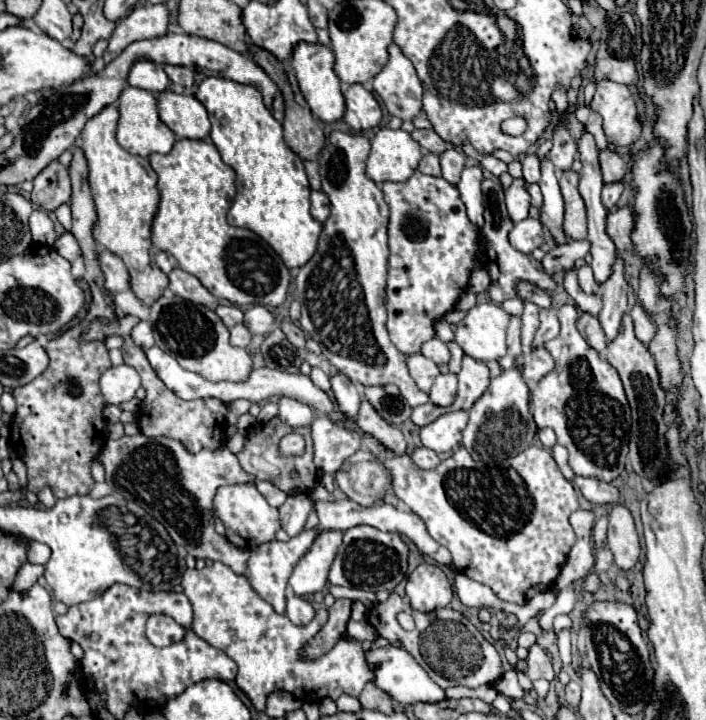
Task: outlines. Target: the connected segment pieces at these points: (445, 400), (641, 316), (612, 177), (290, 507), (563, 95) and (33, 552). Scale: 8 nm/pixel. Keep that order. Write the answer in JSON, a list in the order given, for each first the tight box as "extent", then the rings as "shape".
[{"extent":[429,373,457,407],"shape":[[[447,373],[447,375],[439,375],[435,379],[429,399],[431,399],[431,403],[435,403],[439,407],[447,407],[455,401],[455,393],[457,393],[457,375]]]},{"extent":[631,307,657,345],"shape":[[[633,307],[631,309],[631,317],[635,323],[635,335],[643,345],[649,345],[653,341],[653,337],[657,335],[657,327],[651,323],[651,319],[643,313],[641,307]]]},{"extent":[599,149,625,183],"shape":[[[605,149],[603,153],[599,153],[599,161],[601,161],[601,171],[603,171],[603,183],[623,181],[625,163],[621,161],[621,157],[615,151]]]},{"extent":[279,495,313,537],"shape":[[[291,495],[279,507],[281,527],[289,537],[295,537],[305,529],[305,521],[311,509],[313,509],[313,501],[309,495]]]},{"extent":[551,87,567,117],"shape":[[[557,87],[555,91],[553,91],[553,97],[551,97],[553,101],[555,101],[555,105],[557,105],[557,113],[559,113],[559,117],[565,113],[565,109],[567,109],[567,91],[563,89],[563,87]]]},{"extent":[27,541,51,563],"shape":[[[29,541],[29,550],[27,552],[27,561],[29,563],[47,563],[51,557],[51,549],[37,541]]]}]

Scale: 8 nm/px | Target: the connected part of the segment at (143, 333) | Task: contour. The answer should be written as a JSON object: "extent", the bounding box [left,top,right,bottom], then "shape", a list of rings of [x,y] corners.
{"extent":[131,321,155,349],"shape":[[[139,321],[133,331],[131,331],[131,337],[133,341],[141,347],[141,349],[149,349],[155,345],[155,339],[153,339],[153,331],[151,331],[151,325],[147,321]]]}

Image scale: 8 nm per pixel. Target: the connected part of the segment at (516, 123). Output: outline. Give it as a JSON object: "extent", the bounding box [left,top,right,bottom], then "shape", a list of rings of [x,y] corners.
{"extent":[501,115,527,137],"shape":[[[521,115],[511,117],[511,119],[505,119],[505,121],[501,123],[501,131],[503,131],[505,135],[511,135],[511,137],[517,137],[517,135],[525,133],[525,129],[527,129],[527,119],[521,117]]]}

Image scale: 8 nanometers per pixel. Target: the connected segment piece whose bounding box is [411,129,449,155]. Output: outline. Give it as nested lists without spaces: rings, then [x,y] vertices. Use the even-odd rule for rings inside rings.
[[[415,129],[413,133],[413,139],[429,153],[435,153],[435,155],[441,155],[443,151],[449,149],[449,143],[445,143],[435,131],[427,131],[427,129]]]

